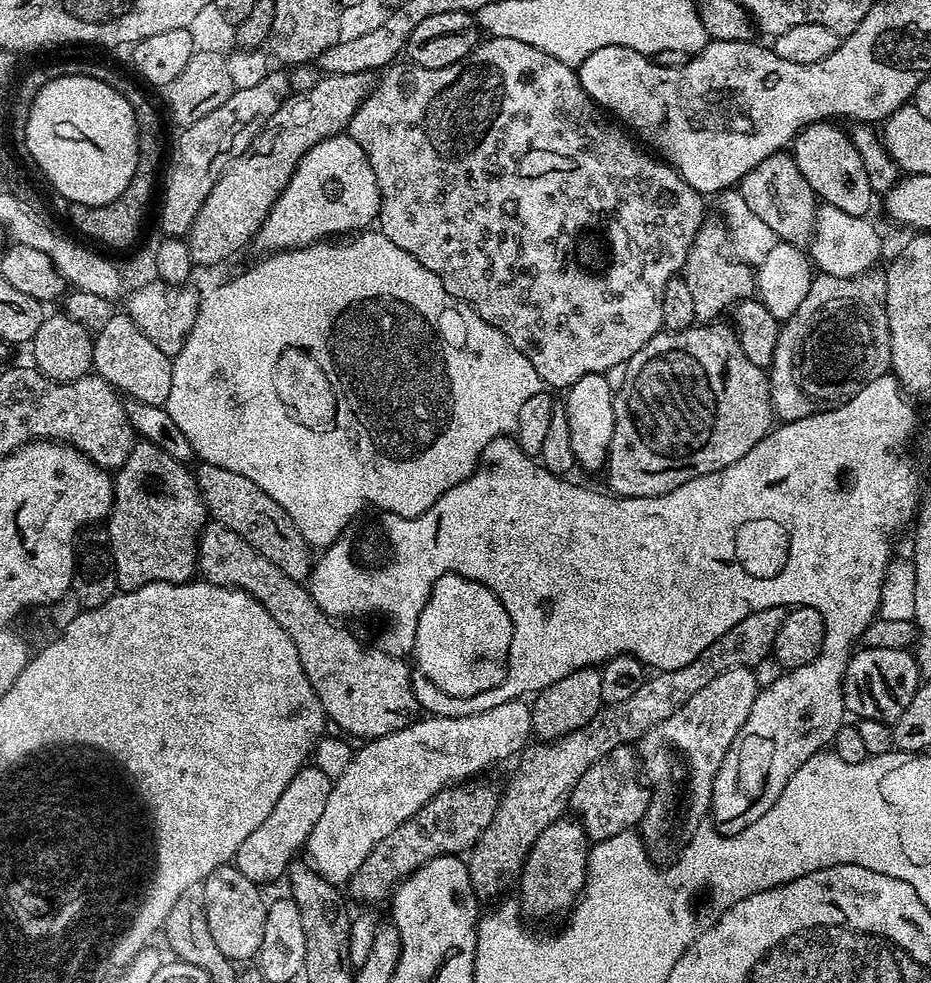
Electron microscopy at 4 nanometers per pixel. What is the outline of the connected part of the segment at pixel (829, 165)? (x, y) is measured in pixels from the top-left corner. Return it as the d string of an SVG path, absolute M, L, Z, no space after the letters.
M821 122L801 128L791 145L790 155L796 159L798 170L802 170L802 178L810 182L810 190L814 190L823 203L851 216L867 217L874 193L870 178L866 178L864 159L858 154L851 135L837 126L834 122Z

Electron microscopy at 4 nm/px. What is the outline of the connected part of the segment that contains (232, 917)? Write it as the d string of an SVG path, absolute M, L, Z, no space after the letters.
M235 866L216 868L202 881L202 903L211 937L222 954L233 962L252 962L260 955L269 906L260 892L261 885L250 882Z

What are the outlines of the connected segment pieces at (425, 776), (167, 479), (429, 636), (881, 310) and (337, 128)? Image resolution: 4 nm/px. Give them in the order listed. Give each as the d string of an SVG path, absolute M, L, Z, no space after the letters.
M523 699L502 702L502 706L494 706L494 710L482 710L482 714L473 716L447 715L417 718L410 726L361 743L361 748L353 751L350 766L346 766L346 771L332 781L330 798L326 798L326 807L318 822L314 822L314 830L310 830L306 841L307 859L319 876L337 886L347 885L362 862L366 862L366 854L370 854L386 834L398 830L406 818L418 814L418 810L430 803L443 788L459 785L468 780L467 776L507 756L515 757L528 747L534 736L532 709Z
M137 439L130 450L130 458L126 458L123 466L115 469L112 510L106 520L106 531L116 571L116 587L120 592L133 592L154 582L186 584L197 575L196 555L200 535L210 517L193 469L188 467L185 461L154 446L154 442Z
M448 573L431 588L430 598L419 615L412 658L448 697L477 696L504 680L512 638L513 626L501 600L481 583Z
M869 270L850 278L813 275L806 298L798 310L780 325L778 342L774 346L771 368L767 369L772 414L777 421L787 422L810 418L810 414L825 412L850 402L874 378L891 369L890 322L886 322L886 278L880 270Z
M359 72L358 74L327 74L321 75L318 86L313 86L311 90L305 92L292 92L288 101L278 109L273 116L268 119L266 126L256 136L256 141L252 147L225 168L223 174L218 178L214 190L202 204L202 210L198 210L198 218L194 218L192 228L187 234L188 249L192 255L193 265L200 264L220 264L223 260L231 258L235 252L243 250L247 244L251 245L256 239L258 230L266 222L274 202L286 190L298 162L318 142L322 142L331 136L339 136L345 131L350 122L350 118L362 106L374 87L374 76L371 72Z

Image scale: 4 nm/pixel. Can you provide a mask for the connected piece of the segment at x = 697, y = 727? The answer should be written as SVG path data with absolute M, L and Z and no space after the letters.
M751 668L726 670L726 674L718 674L718 678L714 678L714 682L708 683L707 686L702 686L702 690L698 690L698 694L694 694L694 698L690 698L690 702L686 702L682 710L674 710L674 714L670 714L666 722L658 722L658 726L646 730L646 734L640 737L638 760L650 785L650 795L648 812L640 819L638 833L653 864L671 864L705 823L712 807L712 791L722 762L728 751L737 743L736 735L743 730L744 723L752 716L752 707L755 706L756 695L760 692L759 686L756 685L756 674Z

